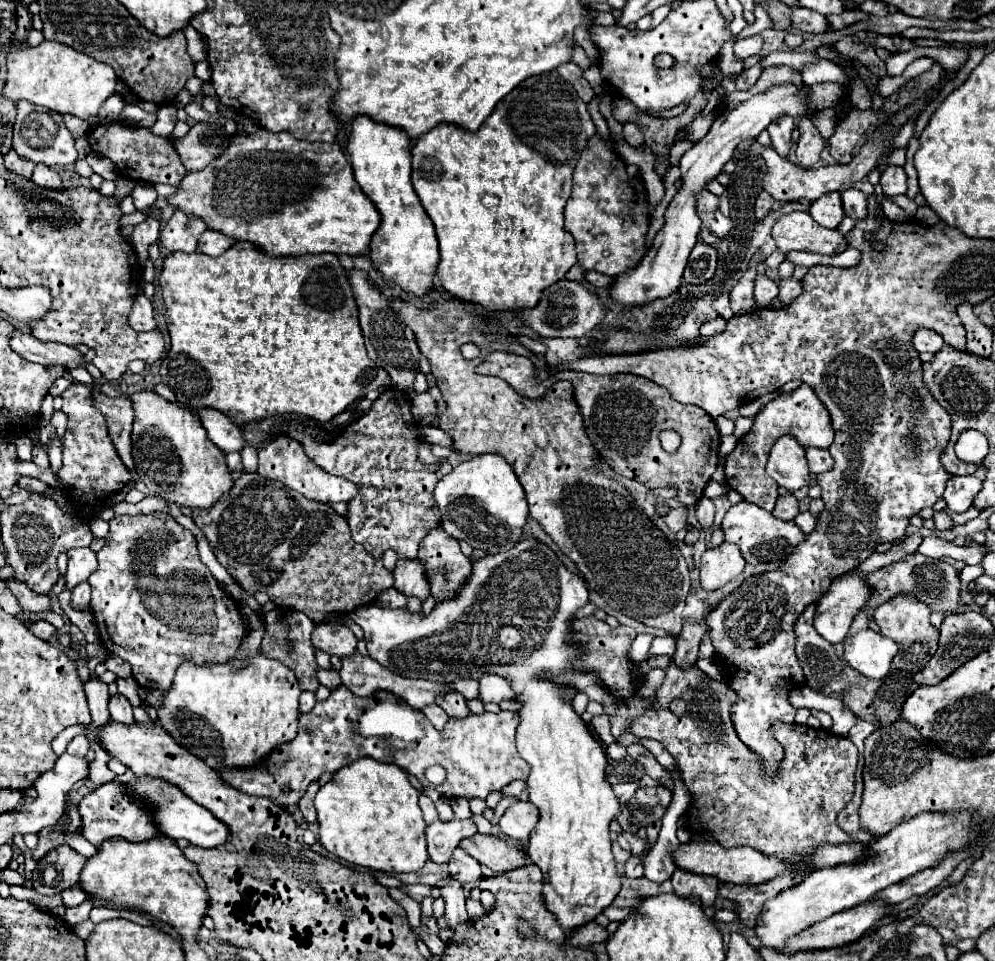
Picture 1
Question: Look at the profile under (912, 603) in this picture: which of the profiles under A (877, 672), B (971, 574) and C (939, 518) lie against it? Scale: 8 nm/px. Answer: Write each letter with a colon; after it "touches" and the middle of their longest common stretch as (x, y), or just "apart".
A: touches (895, 642)
B: apart
C: apart

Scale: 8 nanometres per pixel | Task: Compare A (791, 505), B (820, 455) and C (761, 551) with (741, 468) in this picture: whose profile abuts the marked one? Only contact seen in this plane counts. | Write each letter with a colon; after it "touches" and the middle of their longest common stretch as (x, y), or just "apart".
A: touches (775, 503)
B: touches (817, 447)
C: touches (757, 505)

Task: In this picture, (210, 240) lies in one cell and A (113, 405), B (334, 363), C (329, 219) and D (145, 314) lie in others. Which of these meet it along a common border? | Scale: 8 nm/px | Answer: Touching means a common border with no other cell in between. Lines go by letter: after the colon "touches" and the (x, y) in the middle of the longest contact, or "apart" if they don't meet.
A: apart
B: touches (217, 255)
C: touches (220, 233)
D: apart

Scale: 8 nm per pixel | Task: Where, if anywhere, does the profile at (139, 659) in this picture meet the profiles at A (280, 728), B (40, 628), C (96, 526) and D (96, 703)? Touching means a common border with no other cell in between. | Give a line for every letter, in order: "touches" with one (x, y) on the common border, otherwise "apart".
A: touches (197, 664)
B: apart
C: touches (108, 530)
D: apart

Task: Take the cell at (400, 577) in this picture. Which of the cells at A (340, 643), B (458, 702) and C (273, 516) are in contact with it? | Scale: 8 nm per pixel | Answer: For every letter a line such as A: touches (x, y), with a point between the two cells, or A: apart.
A: apart
B: apart
C: touches (393, 578)

